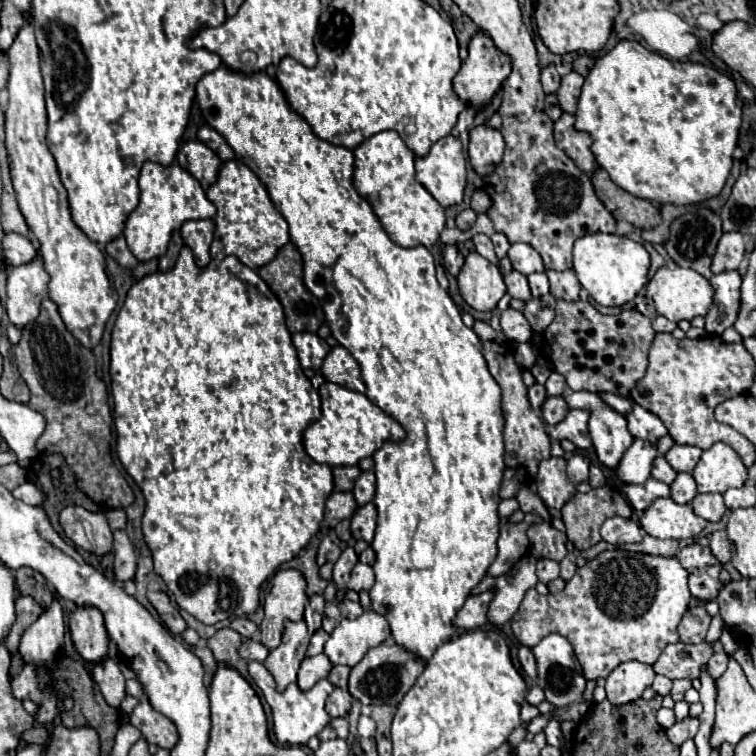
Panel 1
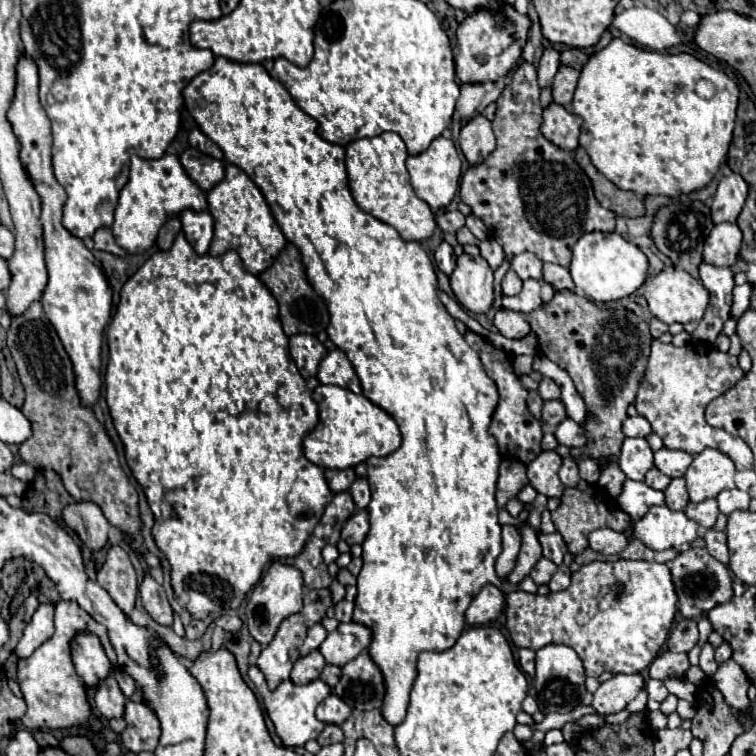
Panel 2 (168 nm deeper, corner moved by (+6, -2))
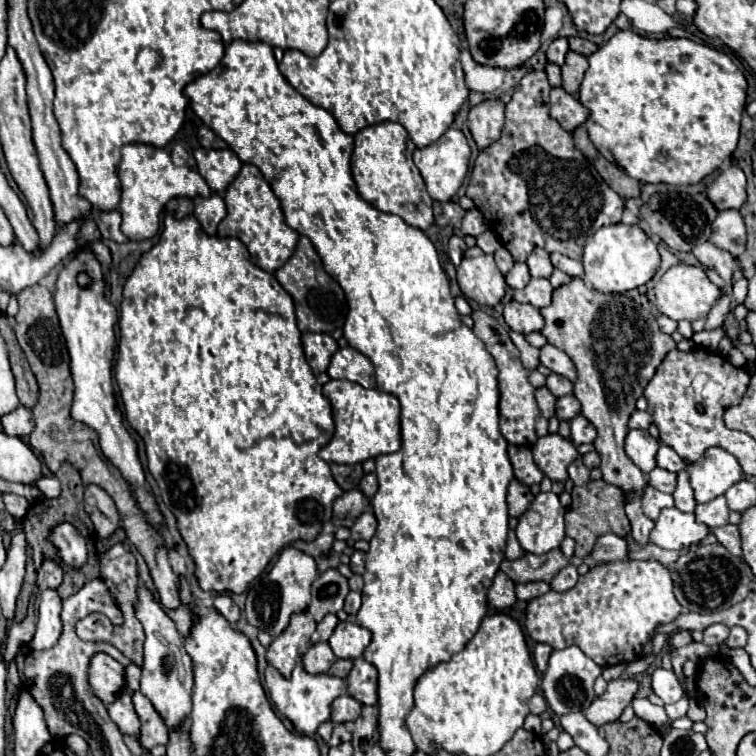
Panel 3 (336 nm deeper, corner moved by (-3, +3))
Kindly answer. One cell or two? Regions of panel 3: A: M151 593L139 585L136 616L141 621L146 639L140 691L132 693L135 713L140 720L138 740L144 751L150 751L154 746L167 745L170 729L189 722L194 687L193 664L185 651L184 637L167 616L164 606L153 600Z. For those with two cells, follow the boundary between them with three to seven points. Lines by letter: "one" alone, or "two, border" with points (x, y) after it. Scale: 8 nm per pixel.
A: two, border (140, 690), (154, 709), (170, 728)

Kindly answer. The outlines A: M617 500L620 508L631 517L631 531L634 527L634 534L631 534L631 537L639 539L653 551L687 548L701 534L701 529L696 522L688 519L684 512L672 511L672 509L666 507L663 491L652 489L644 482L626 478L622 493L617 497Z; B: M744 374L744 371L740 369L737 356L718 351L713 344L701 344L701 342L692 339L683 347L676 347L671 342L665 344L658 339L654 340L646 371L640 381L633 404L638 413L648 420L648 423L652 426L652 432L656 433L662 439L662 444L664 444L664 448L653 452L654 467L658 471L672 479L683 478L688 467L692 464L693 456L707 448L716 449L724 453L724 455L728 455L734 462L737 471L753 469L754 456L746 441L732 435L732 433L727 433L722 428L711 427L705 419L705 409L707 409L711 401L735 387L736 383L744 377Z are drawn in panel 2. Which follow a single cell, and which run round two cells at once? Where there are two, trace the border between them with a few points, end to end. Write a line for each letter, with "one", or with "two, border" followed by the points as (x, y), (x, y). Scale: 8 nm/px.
A: two, border (665, 504), (652, 506), (646, 514), (632, 523)
B: two, border (664, 448), (685, 450), (693, 455)

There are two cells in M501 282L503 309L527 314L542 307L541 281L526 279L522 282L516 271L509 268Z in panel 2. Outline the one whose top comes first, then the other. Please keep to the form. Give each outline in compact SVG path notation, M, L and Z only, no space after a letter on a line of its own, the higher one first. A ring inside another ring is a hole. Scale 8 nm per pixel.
M512 268L508 269L501 282L501 291L504 296L518 295L520 290L522 290L523 282L520 280L520 277L518 277L516 271Z
M526 279L523 282L522 290L518 295L504 296L502 299L503 309L516 311L523 314L531 313L542 307L541 281Z

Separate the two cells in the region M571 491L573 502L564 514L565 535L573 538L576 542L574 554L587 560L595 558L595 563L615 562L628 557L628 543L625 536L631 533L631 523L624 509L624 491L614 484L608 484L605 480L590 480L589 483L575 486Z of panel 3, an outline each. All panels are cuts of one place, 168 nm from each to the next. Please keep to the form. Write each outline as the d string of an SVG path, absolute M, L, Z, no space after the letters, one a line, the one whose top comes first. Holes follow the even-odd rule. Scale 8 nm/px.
M590 480L589 483L575 486L571 491L573 502L564 514L565 535L576 542L574 554L587 560L594 548L597 538L607 532L614 532L619 536L631 533L631 523L624 509L624 491L605 480Z
M607 532L597 538L589 558L595 558L595 563L615 562L628 557L628 543L624 536Z

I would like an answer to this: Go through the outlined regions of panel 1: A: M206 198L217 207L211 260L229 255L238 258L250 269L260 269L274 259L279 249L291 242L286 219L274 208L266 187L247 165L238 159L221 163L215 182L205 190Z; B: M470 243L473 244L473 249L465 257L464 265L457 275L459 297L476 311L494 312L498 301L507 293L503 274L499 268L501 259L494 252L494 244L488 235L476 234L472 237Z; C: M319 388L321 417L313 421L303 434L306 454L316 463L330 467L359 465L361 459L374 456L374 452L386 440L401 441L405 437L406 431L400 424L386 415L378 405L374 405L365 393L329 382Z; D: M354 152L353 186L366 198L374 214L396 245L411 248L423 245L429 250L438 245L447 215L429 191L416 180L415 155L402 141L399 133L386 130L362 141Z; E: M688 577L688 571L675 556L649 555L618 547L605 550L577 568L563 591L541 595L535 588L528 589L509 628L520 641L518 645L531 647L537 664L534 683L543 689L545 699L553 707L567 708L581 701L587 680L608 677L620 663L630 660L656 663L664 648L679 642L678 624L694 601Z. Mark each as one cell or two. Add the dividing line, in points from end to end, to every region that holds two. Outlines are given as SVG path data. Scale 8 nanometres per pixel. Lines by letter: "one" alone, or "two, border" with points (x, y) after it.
A: one
B: two, border (473, 249), (486, 259), (498, 266)
C: one
D: one
E: two, border (531, 648), (550, 632), (561, 634), (571, 644), (582, 674), (587, 679)

